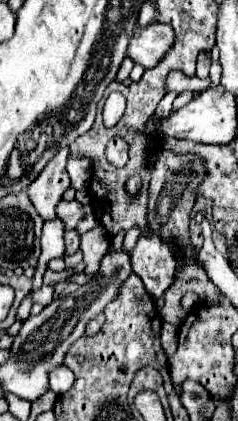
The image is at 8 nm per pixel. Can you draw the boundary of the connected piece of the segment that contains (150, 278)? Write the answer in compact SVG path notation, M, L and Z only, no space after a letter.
M141 236L131 250L133 272L143 280L147 292L157 300L175 278L177 260L167 244L157 236Z

